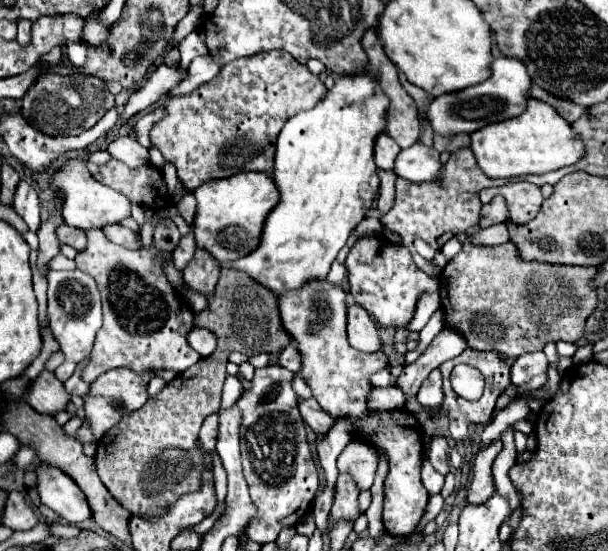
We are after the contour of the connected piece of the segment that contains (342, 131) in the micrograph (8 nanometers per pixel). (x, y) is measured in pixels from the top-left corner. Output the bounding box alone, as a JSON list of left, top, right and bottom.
[220,72,388,296]

